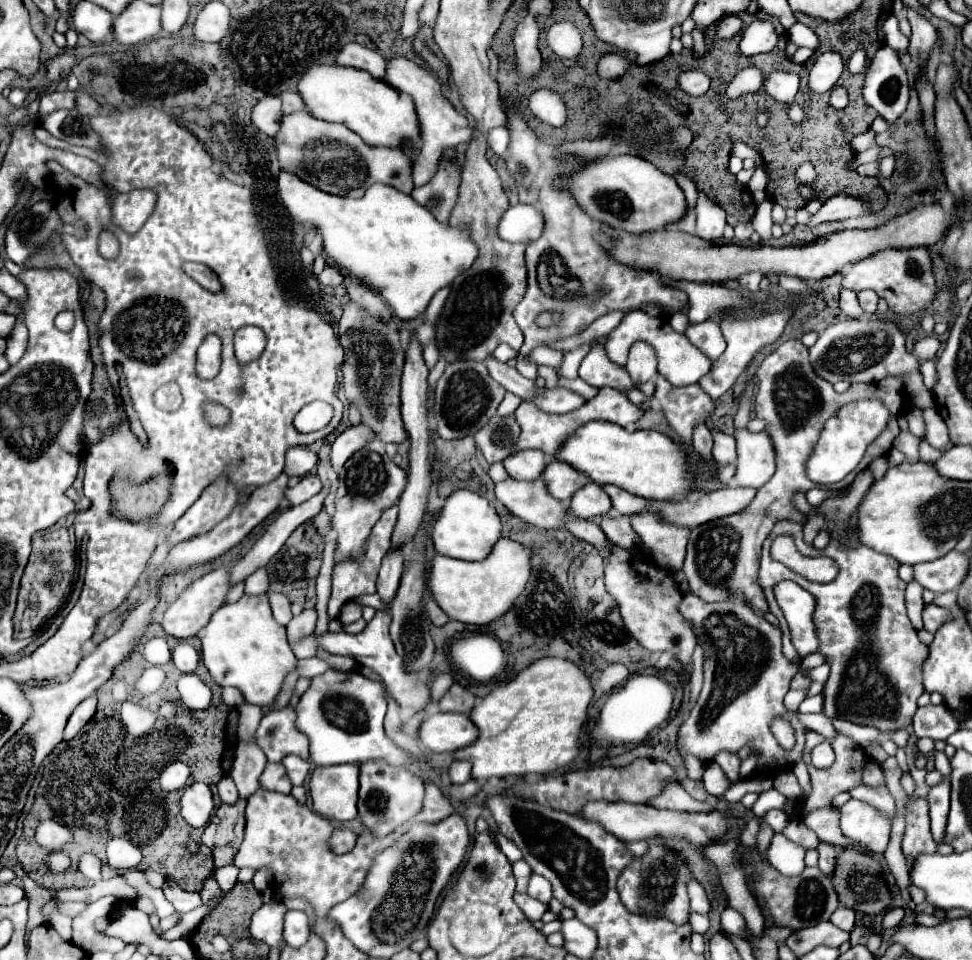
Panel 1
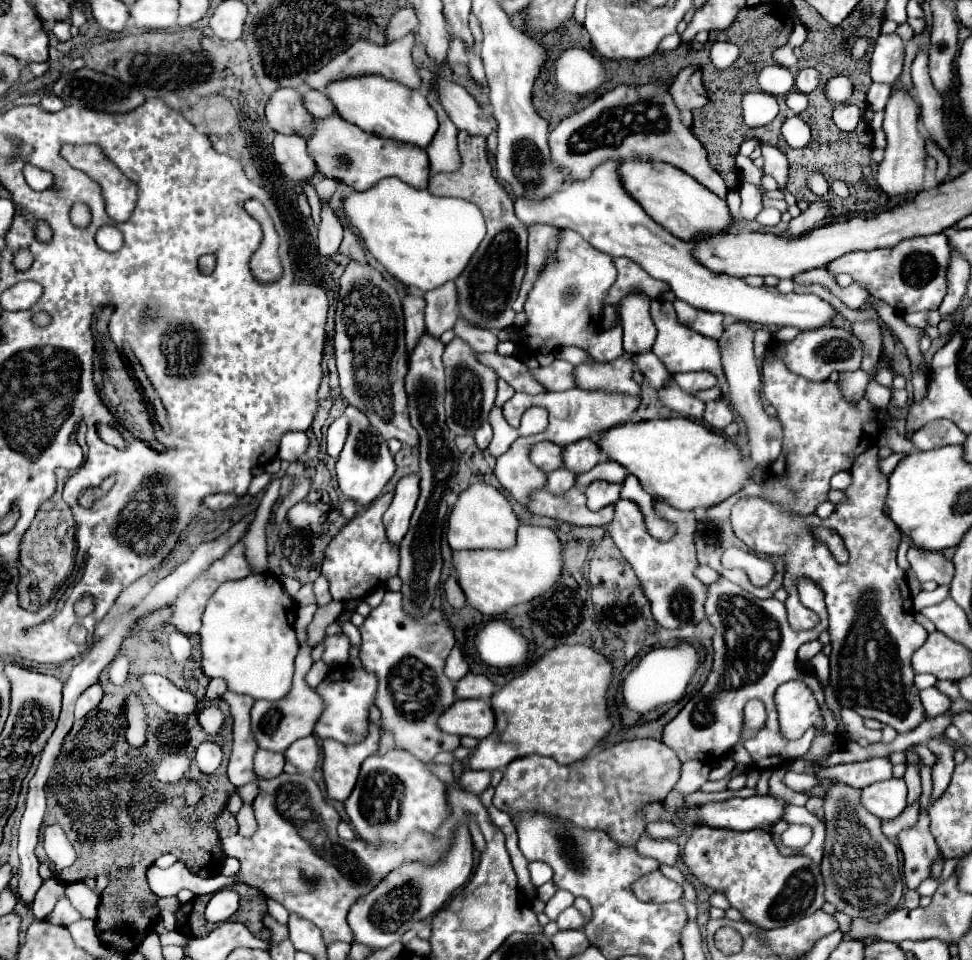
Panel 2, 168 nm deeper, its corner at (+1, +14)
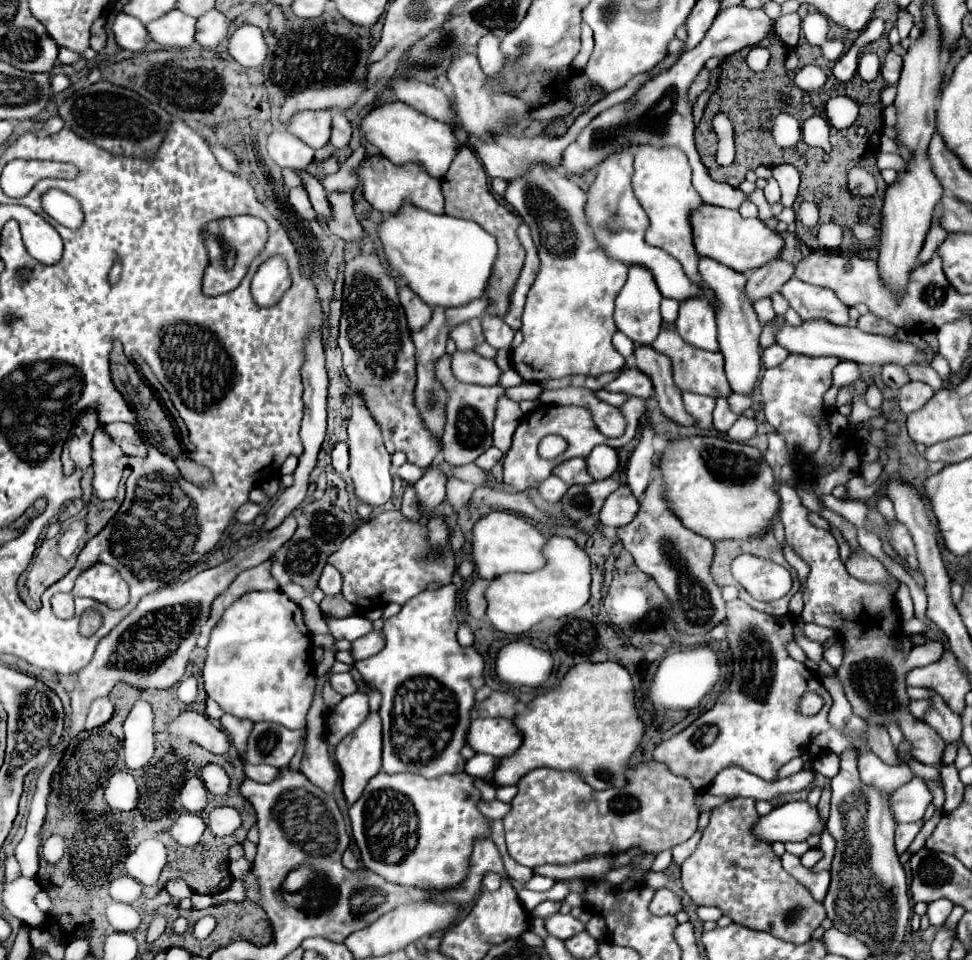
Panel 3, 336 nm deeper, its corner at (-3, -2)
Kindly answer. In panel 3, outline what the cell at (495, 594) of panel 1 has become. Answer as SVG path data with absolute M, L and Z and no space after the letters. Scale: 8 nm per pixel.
M553 536L545 546L547 566L531 574L503 574L491 580L487 598L487 618L505 634L527 634L545 618L563 618L583 608L591 598L591 560L575 540Z

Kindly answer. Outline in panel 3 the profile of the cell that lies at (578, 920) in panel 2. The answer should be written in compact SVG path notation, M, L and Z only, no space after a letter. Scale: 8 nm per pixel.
M555 912L555 914L551 914L551 916L545 918L545 928L547 928L547 932L551 936L555 936L559 940L567 940L567 938L579 934L585 926L577 918L573 918L571 914Z

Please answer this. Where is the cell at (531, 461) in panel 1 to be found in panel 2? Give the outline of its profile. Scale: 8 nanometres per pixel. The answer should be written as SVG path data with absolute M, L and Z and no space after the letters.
M539 442L535 446L531 446L529 450L529 458L531 462L541 468L543 472L553 472L557 468L563 466L561 462L561 452L563 448L557 446L557 444L551 444L551 442Z

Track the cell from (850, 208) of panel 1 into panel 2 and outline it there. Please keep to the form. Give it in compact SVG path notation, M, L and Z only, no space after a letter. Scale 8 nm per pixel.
M825 200L811 202L809 208L805 212L801 212L801 216L797 216L797 218L791 220L789 234L799 236L799 234L805 234L805 232L813 230L815 226L819 226L825 220L827 214L829 214L829 204Z

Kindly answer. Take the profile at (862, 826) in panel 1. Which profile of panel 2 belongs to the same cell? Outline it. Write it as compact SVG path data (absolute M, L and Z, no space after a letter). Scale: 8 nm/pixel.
M891 778L861 790L863 808L877 818L895 818L907 806L907 786L903 780Z

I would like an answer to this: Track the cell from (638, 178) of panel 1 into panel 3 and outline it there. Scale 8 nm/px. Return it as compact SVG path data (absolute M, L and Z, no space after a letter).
M701 206L691 216L693 224L693 238L695 248L701 256L715 258L717 262L737 270L737 272L749 272L755 268L761 268L767 262L773 262L775 258L783 256L785 240L779 232L767 228L759 218L741 218L735 210L715 208L715 206Z

